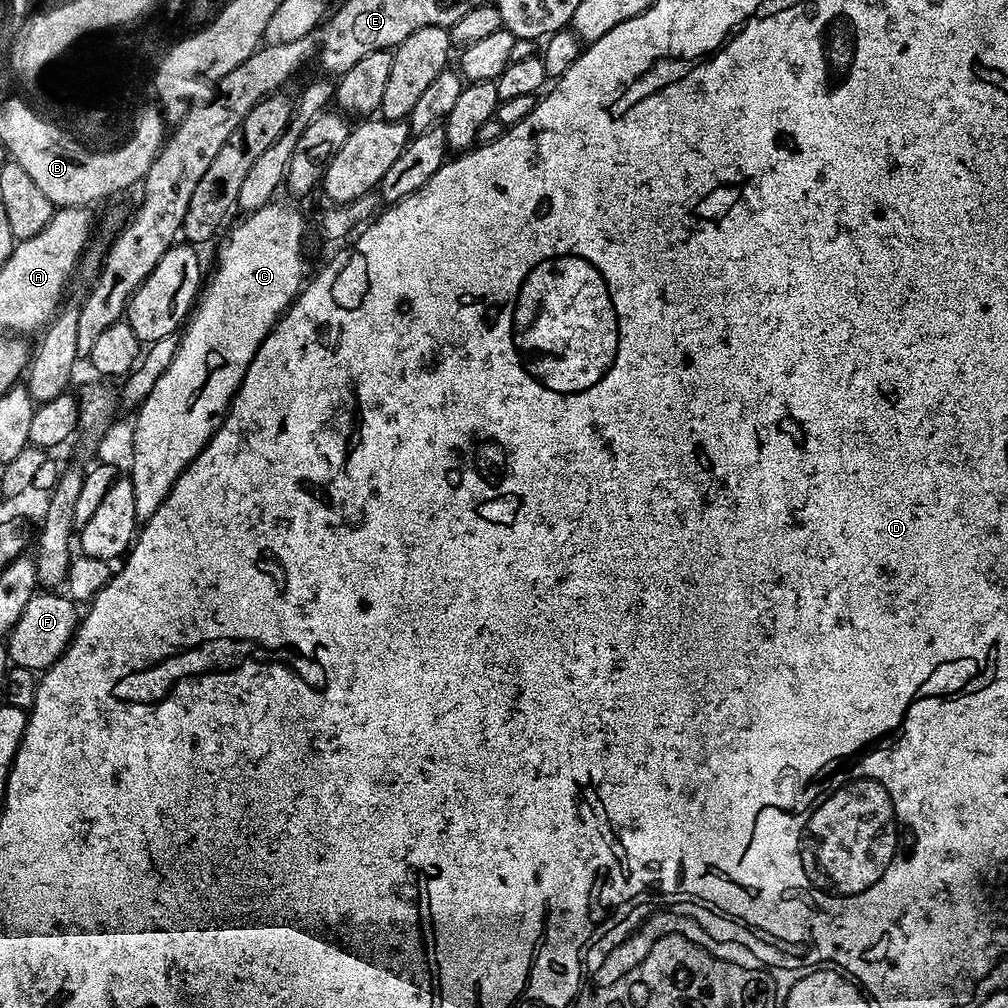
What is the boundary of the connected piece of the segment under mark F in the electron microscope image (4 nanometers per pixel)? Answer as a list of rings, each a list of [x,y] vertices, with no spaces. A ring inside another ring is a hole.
[[[40,590],[26,602],[18,622],[13,626],[11,632],[6,637],[6,647],[9,661],[17,668],[30,668],[33,670],[43,670],[52,665],[58,657],[68,648],[68,643],[76,635],[78,627],[78,612],[76,616],[77,605],[73,603],[67,595],[59,596],[56,590]]]

